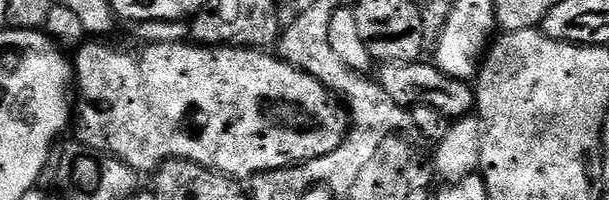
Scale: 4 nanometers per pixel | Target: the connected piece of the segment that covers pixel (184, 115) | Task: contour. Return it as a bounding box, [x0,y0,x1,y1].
[75,42,351,182]

